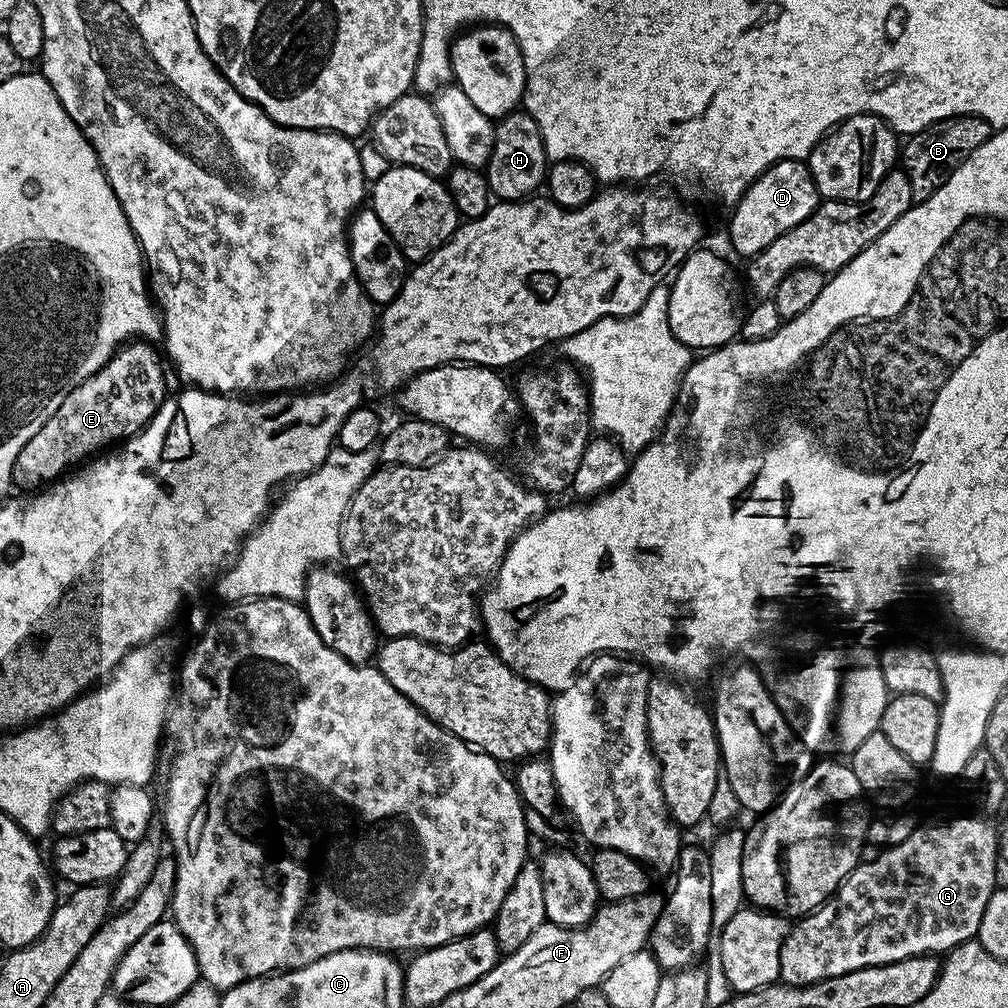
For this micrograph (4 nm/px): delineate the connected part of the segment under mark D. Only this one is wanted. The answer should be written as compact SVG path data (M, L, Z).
M780 160L767 168L731 209L728 240L733 250L743 258L756 256L763 248L770 246L774 238L786 234L786 230L805 220L817 203L818 193L807 163L802 160Z

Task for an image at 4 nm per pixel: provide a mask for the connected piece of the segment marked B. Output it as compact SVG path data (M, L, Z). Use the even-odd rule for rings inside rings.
M951 116L926 126L921 132L911 133L905 139L908 141L902 144L902 170L906 178L910 178L913 201L929 200L946 178L950 178L950 174L954 174L954 170L958 170L958 166L962 166L962 162L966 162L982 142L992 137L993 131L981 116Z

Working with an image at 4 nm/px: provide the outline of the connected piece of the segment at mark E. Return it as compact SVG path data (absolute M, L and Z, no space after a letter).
M148 342L125 343L113 352L110 359L93 376L86 378L86 382L66 394L66 402L62 402L62 406L58 406L58 410L50 414L46 426L42 426L42 430L38 430L38 434L34 434L34 438L30 438L26 446L22 446L21 453L12 458L10 480L15 487L17 485L20 488L19 491L32 492L41 489L58 480L68 470L68 466L73 467L84 459L103 453L109 446L119 445L131 436L140 434L166 398L164 368L160 365L161 353L156 353L152 348L155 347Z

